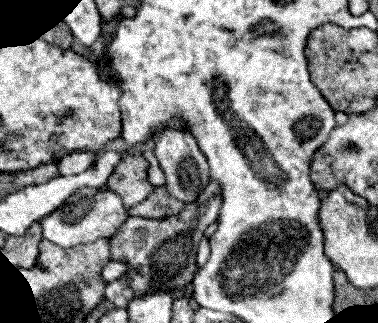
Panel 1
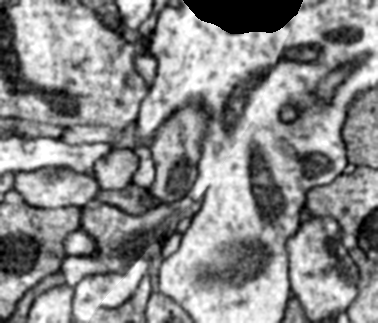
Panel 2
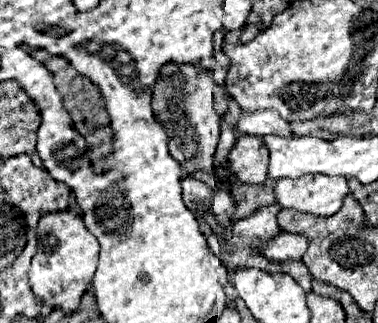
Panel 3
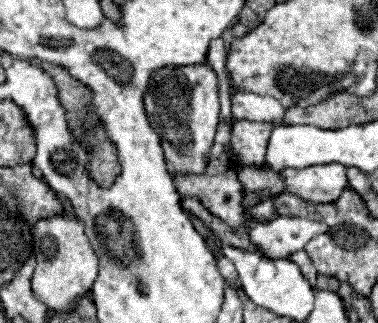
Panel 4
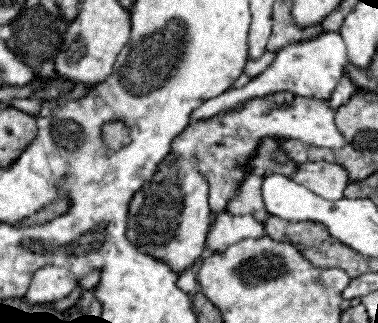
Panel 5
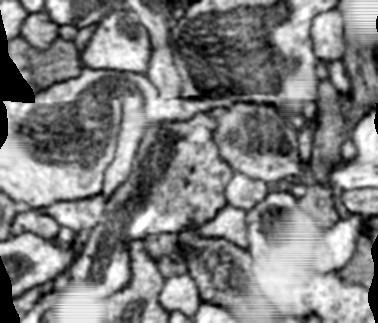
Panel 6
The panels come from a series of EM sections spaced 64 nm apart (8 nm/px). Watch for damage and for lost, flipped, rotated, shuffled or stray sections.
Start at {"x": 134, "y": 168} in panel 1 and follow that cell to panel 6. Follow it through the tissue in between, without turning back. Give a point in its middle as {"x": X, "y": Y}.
{"x": 230, "y": 223}

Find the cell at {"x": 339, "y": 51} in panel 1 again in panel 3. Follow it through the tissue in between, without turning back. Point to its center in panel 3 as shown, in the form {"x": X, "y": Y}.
{"x": 7, "y": 119}

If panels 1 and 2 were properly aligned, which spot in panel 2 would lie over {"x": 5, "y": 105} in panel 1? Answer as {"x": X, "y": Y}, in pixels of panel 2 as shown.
{"x": 27, "y": 53}

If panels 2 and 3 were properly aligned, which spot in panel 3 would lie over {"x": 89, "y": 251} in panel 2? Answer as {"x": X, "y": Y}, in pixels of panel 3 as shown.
{"x": 281, "y": 255}

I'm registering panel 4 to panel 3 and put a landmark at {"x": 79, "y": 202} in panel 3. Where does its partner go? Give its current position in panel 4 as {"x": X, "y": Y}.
{"x": 78, "y": 214}

